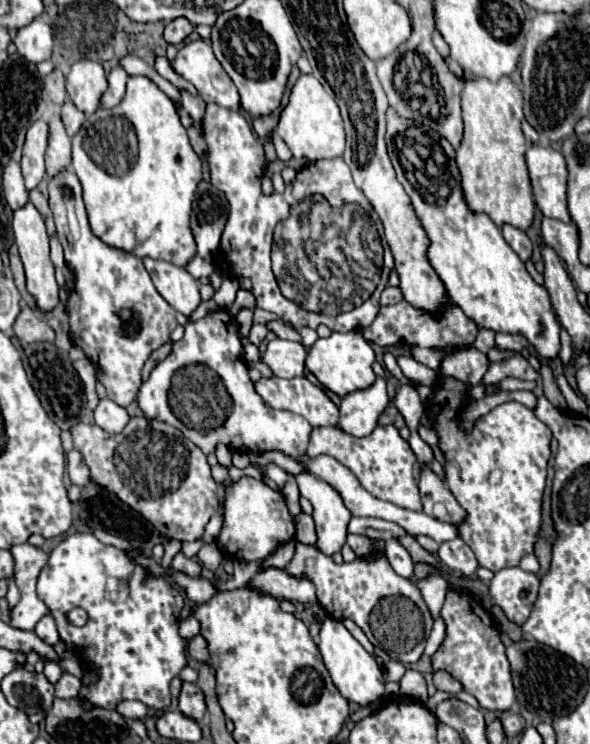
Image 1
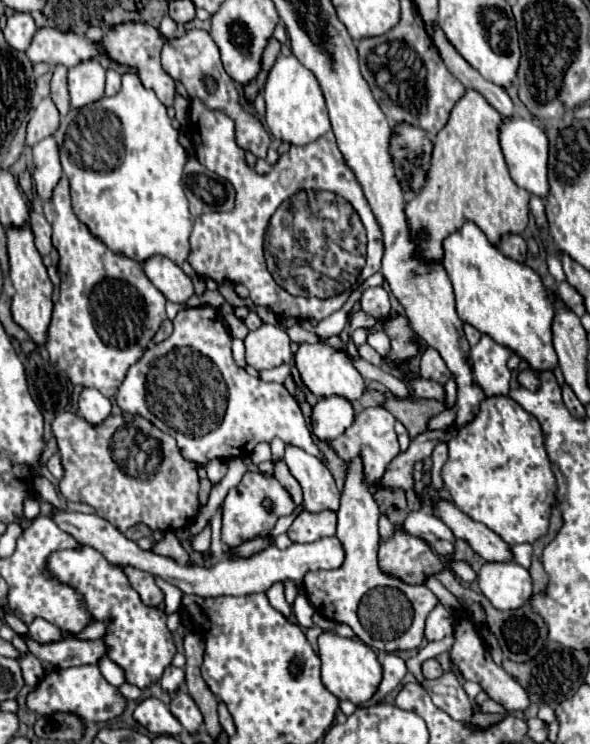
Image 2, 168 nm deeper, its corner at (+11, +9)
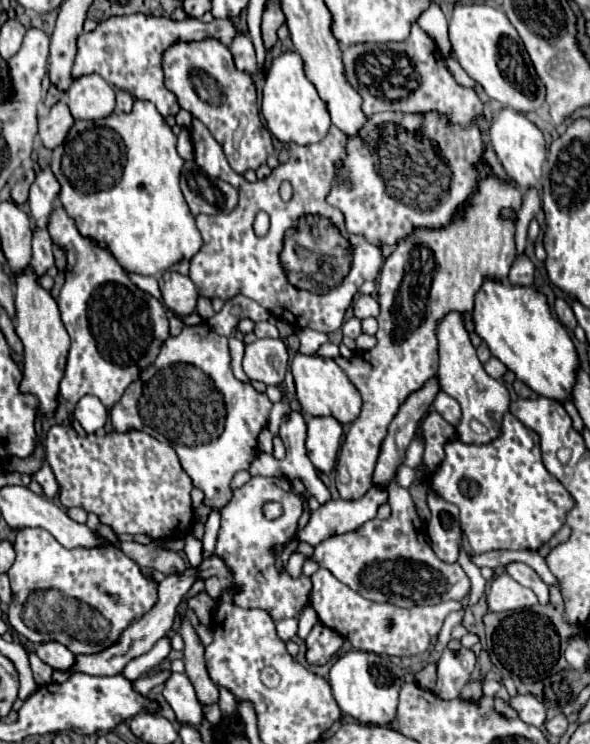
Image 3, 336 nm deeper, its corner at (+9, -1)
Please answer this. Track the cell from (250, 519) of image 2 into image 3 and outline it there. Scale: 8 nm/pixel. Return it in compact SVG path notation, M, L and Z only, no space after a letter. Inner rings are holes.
M251 478L245 486L233 492L231 502L221 508L221 528L217 538L215 554L231 566L233 584L239 586L239 594L235 594L233 602L243 608L263 608L271 614L271 618L299 618L303 606L309 602L311 580L307 576L299 576L291 580L285 572L279 574L275 568L275 556L271 554L271 546L285 544L297 530L299 518L303 512L303 502L293 492L291 482L283 478ZM267 500L275 500L283 506L283 516L275 522L267 522L263 516L263 504ZM257 578L263 580L257 580Z

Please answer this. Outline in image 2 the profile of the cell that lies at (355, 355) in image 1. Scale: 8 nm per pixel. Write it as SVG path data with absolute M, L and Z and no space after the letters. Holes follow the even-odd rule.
M339 336L329 338L327 342L319 342L319 344L301 344L299 350L295 352L295 366L301 374L303 384L317 396L317 398L327 398L327 396L341 396L349 402L355 402L361 398L361 394L365 392L365 382L361 378L361 374L353 368L351 360L339 352L337 348L341 348L343 342Z

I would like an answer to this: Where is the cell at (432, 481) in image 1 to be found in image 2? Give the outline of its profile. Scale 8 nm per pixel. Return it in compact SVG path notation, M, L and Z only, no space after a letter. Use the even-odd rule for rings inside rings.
M435 498L433 514L437 514L453 530L453 534L457 538L469 542L469 546L487 562L509 562L509 560L513 560L511 546L505 544L505 540L501 540L501 536L497 536L487 526L471 520L469 516L465 516L453 502Z

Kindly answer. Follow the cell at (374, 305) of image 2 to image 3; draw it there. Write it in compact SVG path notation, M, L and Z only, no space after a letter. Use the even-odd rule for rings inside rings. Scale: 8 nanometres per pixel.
M359 296L357 302L353 304L353 310L359 320L369 318L369 316L377 318L379 316L379 302L373 296Z

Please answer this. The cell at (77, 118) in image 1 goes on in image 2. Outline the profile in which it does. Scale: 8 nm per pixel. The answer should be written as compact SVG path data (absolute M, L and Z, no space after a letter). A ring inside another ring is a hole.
M57 64L53 70L51 98L57 106L57 110L61 112L61 116L65 116L69 112L69 90L67 90L67 66L63 66L63 64Z

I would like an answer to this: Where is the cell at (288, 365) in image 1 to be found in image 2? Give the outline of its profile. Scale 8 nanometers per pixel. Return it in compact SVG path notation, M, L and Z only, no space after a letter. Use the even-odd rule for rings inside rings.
M263 324L245 338L247 364L255 370L267 370L281 364L289 364L293 354L289 348L291 340L281 326Z

